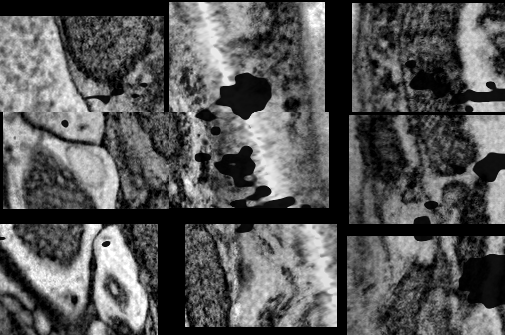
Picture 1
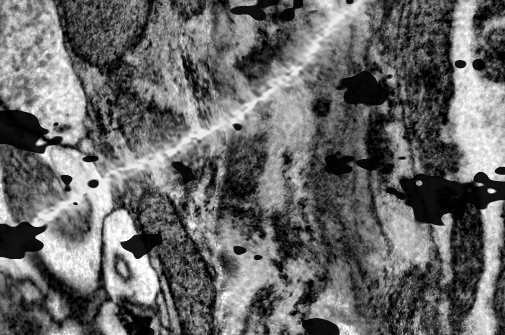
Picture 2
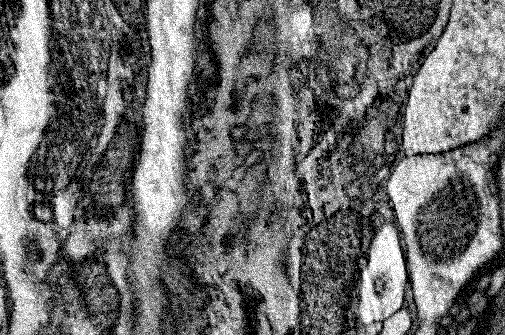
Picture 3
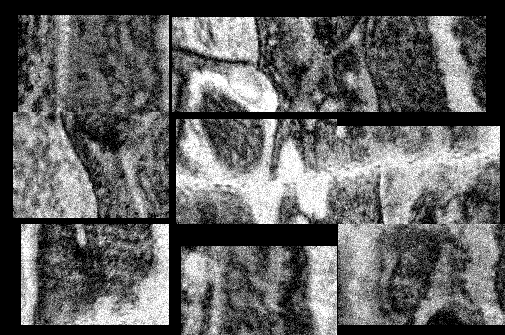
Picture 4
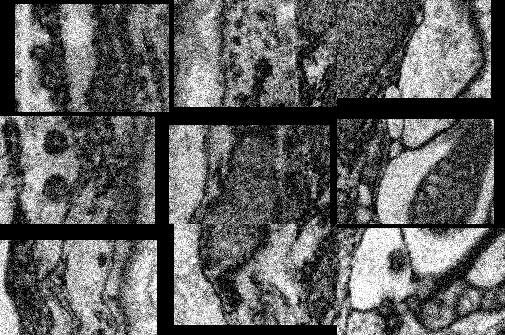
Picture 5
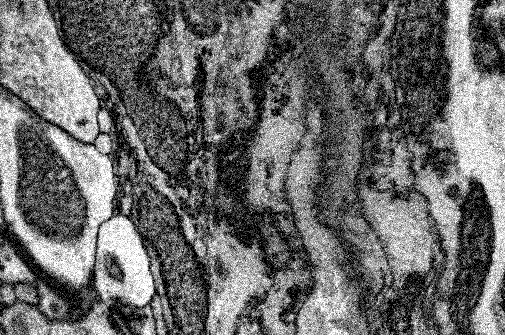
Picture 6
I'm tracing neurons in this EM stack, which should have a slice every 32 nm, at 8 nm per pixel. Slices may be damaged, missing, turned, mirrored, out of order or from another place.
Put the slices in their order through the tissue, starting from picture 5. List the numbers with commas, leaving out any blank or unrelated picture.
5, 6, 2, 1, 3, 4

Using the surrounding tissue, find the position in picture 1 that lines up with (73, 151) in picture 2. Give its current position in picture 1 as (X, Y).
(91, 145)

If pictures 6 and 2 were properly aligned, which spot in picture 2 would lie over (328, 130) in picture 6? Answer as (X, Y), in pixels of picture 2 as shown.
(335, 116)

